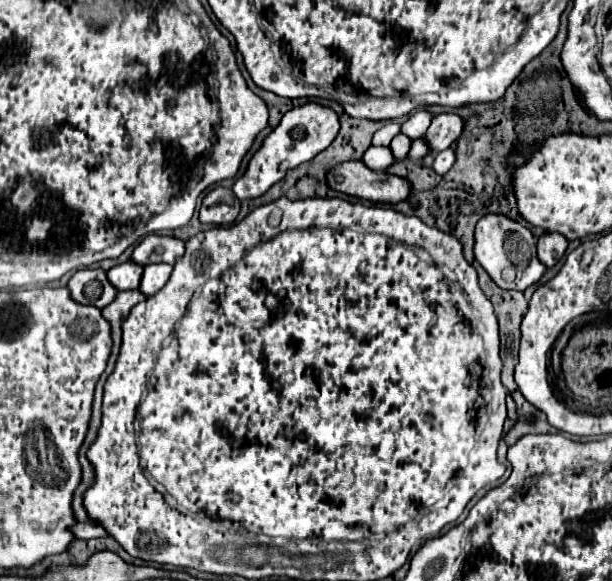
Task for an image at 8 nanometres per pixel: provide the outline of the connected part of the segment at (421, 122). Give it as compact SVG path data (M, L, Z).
M415 112L415 114L411 114L411 118L405 124L401 124L401 134L409 136L411 140L417 140L425 134L429 122L431 122L429 112Z

